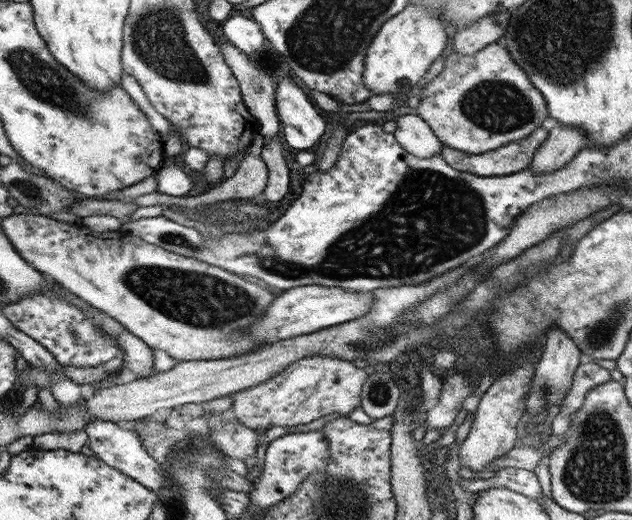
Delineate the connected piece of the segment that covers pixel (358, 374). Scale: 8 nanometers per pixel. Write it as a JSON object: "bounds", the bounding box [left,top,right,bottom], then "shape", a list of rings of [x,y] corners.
{"bounds":[229,356,367,430],"shape":[[[308,356],[292,362],[265,382],[234,393],[229,414],[252,430],[296,427],[334,413],[348,417],[362,404],[361,389],[367,374],[336,356]]]}

